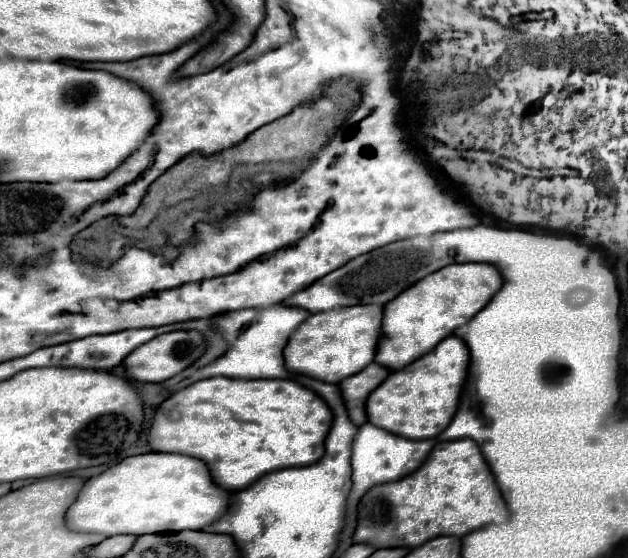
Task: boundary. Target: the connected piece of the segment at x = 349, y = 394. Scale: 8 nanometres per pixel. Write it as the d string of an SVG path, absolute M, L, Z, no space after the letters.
M371 362L367 368L363 368L363 372L357 372L355 376L349 376L339 384L343 404L355 426L361 426L363 422L367 422L365 400L387 376L389 376L387 368Z

